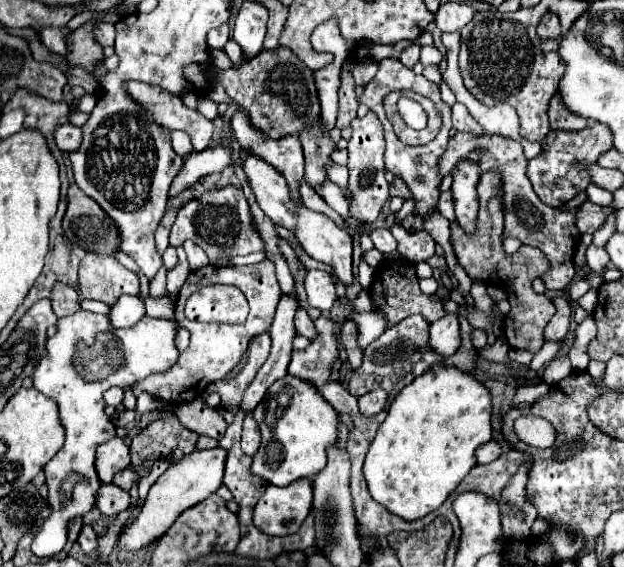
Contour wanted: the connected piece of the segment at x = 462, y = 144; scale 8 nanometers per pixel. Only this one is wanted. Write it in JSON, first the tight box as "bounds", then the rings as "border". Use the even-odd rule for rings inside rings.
{"bounds":[440,132,580,289],"border":[[[457,132],[454,137],[450,138],[448,149],[440,159],[442,175],[450,173],[450,163],[456,163],[464,155],[468,155],[472,149],[484,149],[484,159],[480,163],[480,169],[500,173],[500,183],[502,183],[502,201],[504,201],[504,237],[514,237],[520,239],[522,245],[534,245],[538,247],[546,259],[548,259],[548,271],[542,275],[542,281],[546,289],[566,289],[576,275],[574,271],[574,253],[576,245],[580,241],[580,231],[574,227],[576,221],[576,209],[562,209],[562,207],[550,207],[544,205],[534,189],[530,187],[530,181],[526,177],[526,157],[522,147],[512,141],[499,135],[484,134],[479,136],[470,135],[468,132]],[[490,157],[494,157],[494,163],[488,163]]]}

